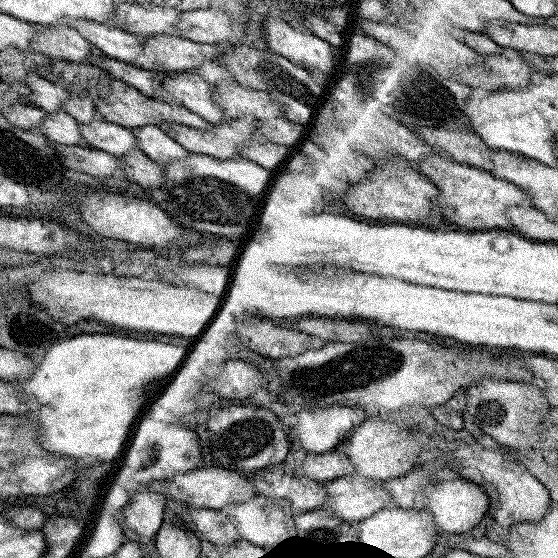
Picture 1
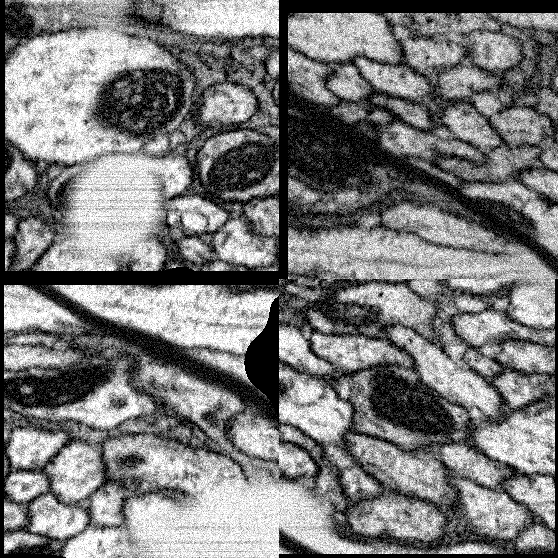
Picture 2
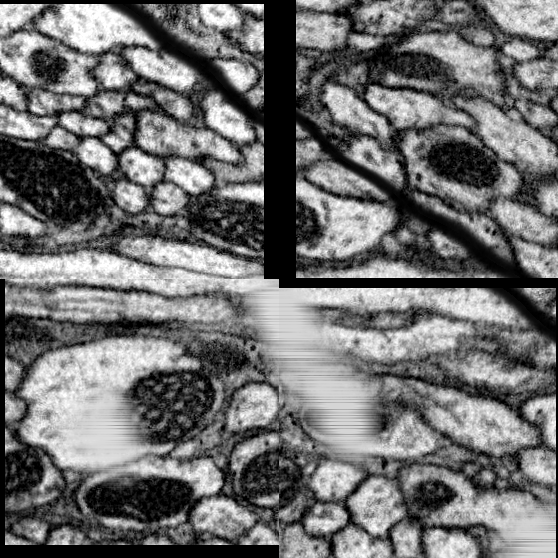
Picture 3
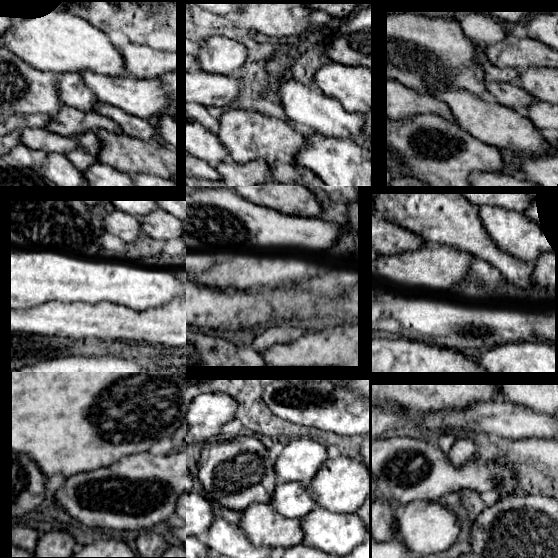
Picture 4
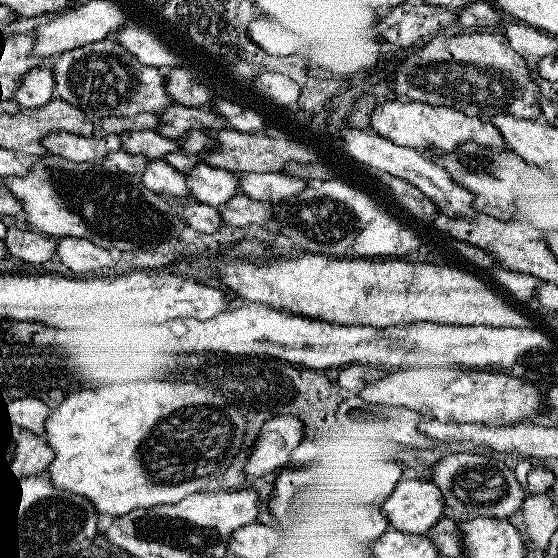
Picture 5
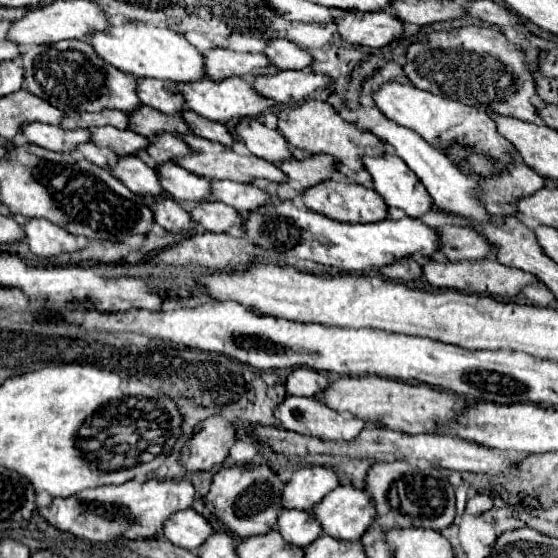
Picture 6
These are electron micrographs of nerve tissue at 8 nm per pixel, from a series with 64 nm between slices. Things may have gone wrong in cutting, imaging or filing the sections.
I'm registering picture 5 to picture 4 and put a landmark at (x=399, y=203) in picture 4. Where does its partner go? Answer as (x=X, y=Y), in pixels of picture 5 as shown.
(x=454, y=222)

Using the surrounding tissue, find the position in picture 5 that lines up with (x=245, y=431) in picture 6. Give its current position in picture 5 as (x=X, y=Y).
(x=299, y=435)

